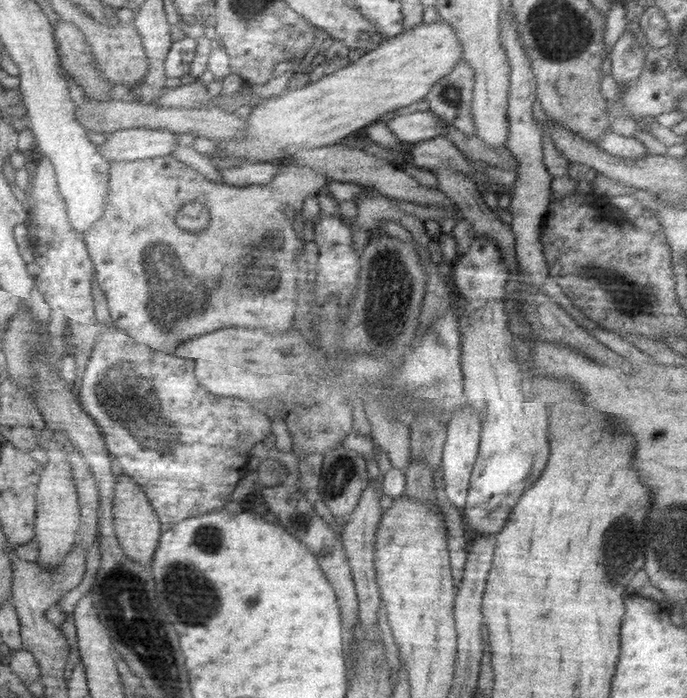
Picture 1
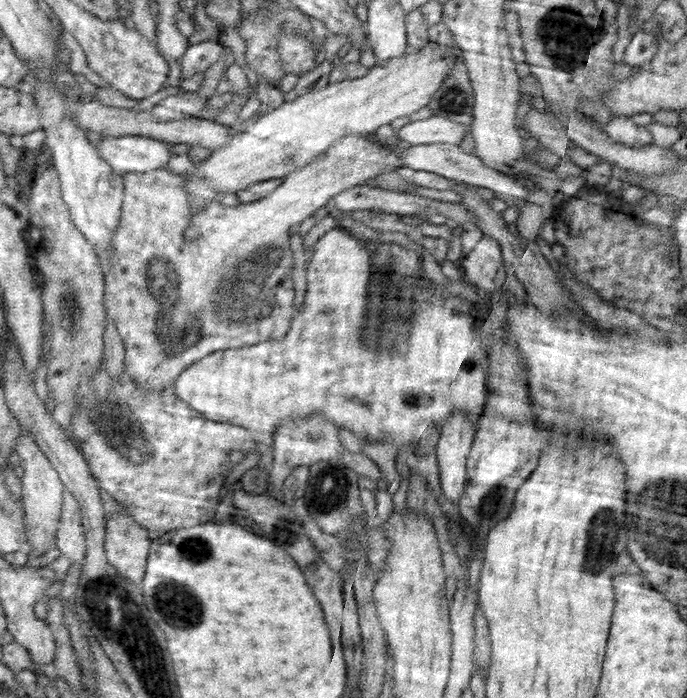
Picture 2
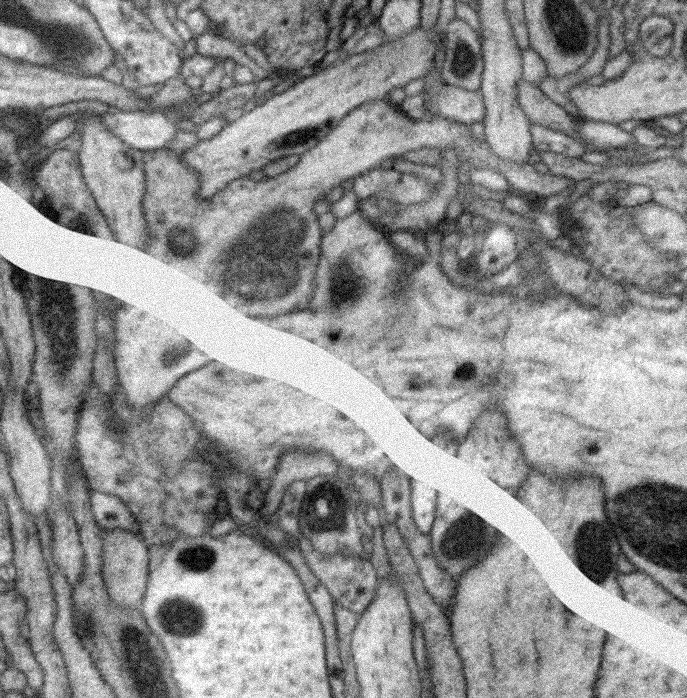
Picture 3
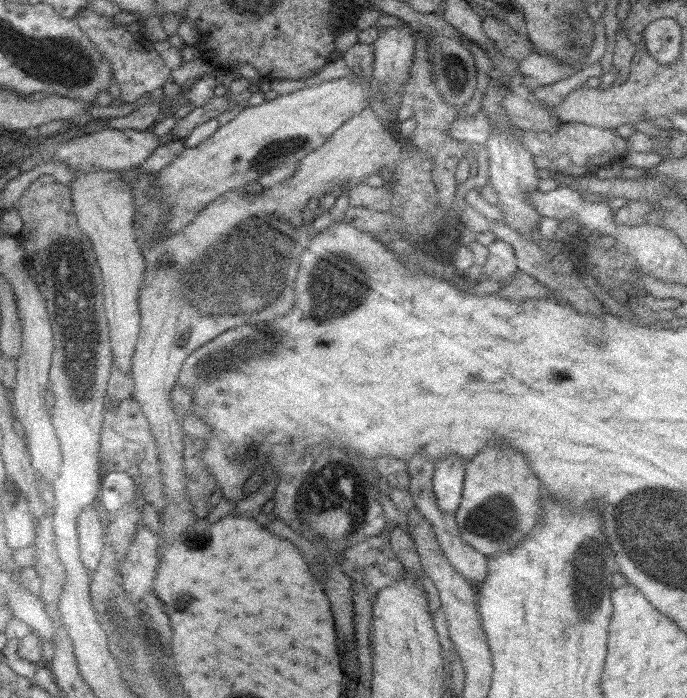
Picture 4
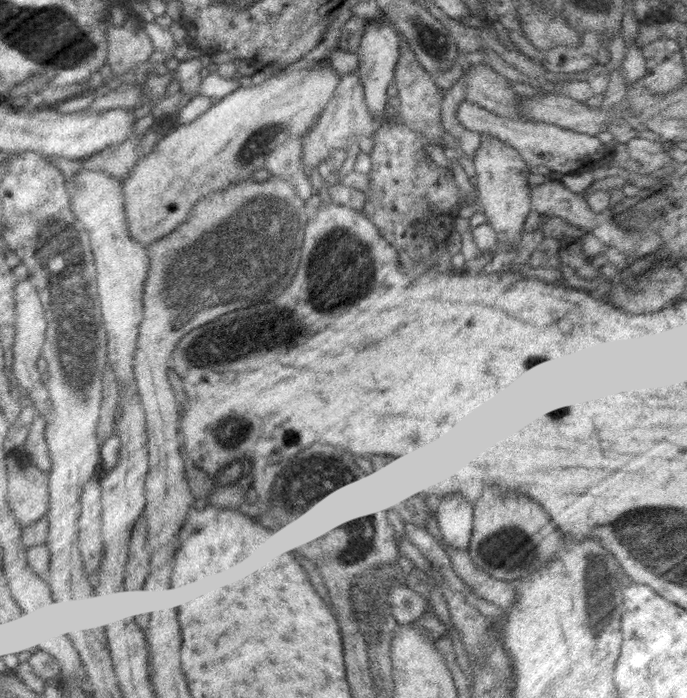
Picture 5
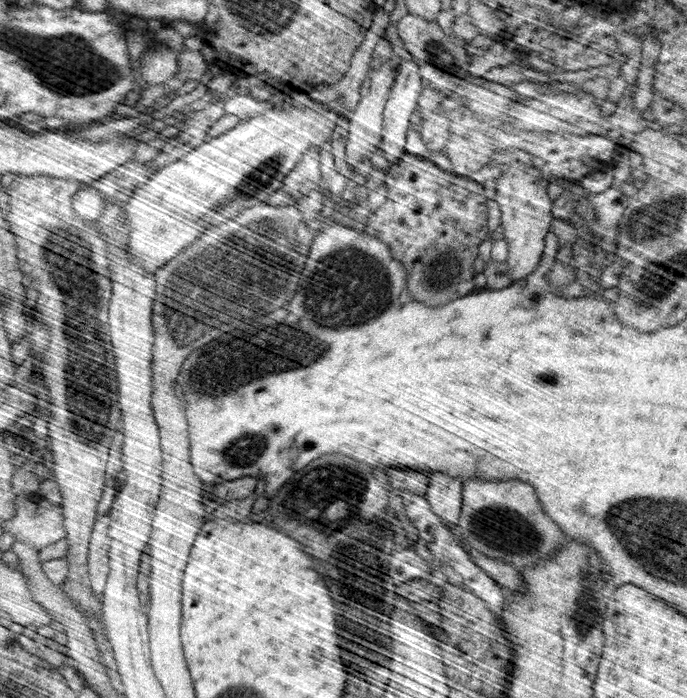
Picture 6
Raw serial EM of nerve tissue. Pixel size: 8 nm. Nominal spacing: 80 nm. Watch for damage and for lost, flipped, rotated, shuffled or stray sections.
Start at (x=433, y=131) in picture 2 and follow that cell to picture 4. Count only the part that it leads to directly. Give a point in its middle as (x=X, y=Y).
(x=475, y=129)

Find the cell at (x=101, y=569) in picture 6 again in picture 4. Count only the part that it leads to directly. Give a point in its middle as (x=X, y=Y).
(x=89, y=531)

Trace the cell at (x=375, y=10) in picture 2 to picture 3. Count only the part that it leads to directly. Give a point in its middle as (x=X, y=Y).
(x=400, y=13)

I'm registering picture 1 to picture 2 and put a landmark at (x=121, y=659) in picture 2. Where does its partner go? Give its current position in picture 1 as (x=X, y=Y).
(x=134, y=659)

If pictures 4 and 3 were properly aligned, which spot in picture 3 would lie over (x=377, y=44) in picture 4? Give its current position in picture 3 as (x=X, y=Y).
(x=385, y=20)

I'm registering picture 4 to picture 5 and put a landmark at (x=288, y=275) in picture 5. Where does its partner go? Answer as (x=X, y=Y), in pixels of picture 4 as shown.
(x=282, y=289)

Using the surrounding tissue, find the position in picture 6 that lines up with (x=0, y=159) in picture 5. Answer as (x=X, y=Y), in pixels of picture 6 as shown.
(x=12, y=179)

